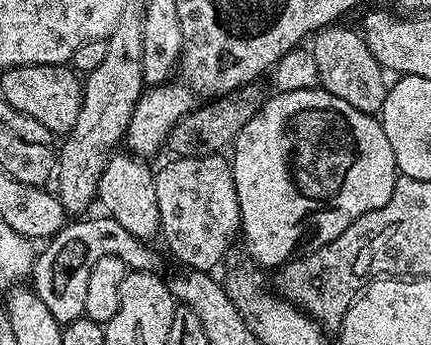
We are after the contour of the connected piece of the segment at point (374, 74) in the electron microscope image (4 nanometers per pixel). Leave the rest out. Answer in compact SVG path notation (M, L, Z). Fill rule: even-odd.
M341 27L321 28L311 37L315 66L319 66L320 87L326 92L335 94L335 98L343 98L343 102L355 106L355 110L363 110L370 114L380 113L387 91L386 73L375 58L375 54L371 54L364 35L360 31L352 32L349 28Z

